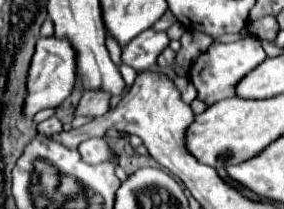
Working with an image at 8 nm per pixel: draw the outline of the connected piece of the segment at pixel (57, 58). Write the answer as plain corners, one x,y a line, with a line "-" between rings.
47,37
39,39
35,45
35,53
29,65
29,81
27,81
27,97
25,97
25,113
33,117
37,111
47,107
59,107
75,87
75,55
69,41

